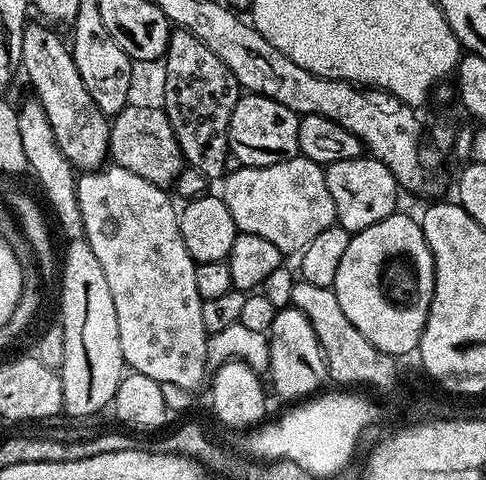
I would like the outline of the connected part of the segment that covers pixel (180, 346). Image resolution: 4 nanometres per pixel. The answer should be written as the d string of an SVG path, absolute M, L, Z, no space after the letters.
M108 164L77 177L76 199L83 220L84 237L97 256L106 284L113 297L118 318L119 343L125 365L133 372L159 383L176 384L184 391L195 391L208 370L207 342L209 334L202 320L203 298L195 283L196 263L182 238L179 211L174 208L168 192L150 184L134 172Z

